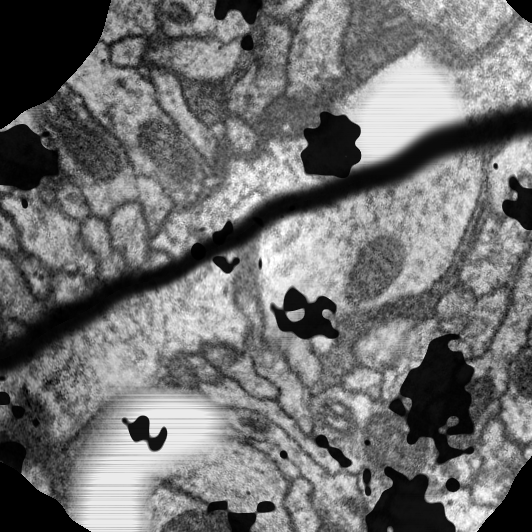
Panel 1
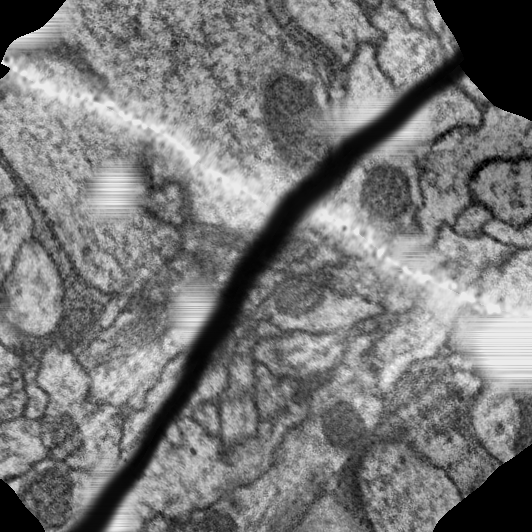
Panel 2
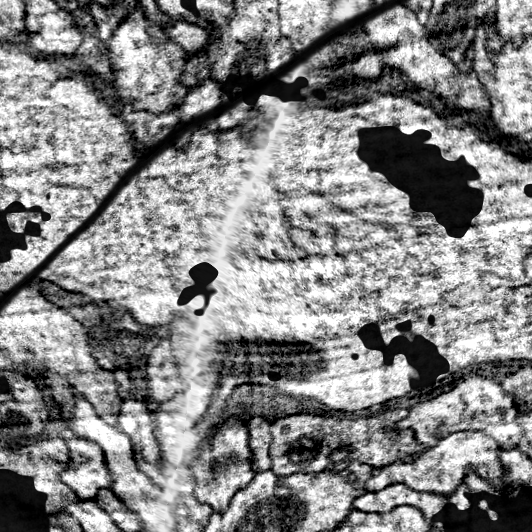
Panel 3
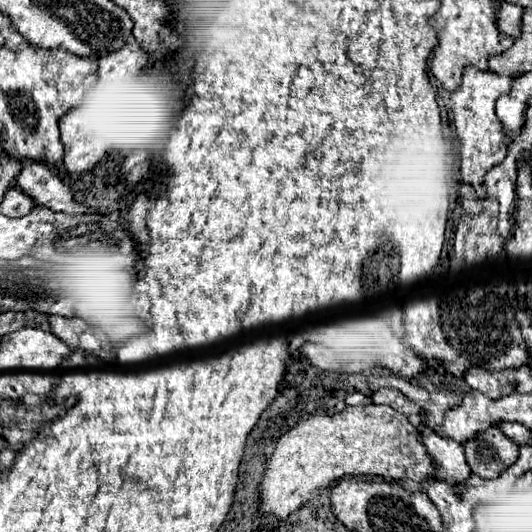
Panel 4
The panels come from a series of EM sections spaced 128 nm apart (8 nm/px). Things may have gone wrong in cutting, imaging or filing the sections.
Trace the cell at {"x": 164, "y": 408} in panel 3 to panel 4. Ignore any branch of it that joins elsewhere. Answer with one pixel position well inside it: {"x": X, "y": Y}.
{"x": 390, "y": 353}

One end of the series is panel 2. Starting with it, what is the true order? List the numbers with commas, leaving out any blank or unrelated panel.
2, 1, 4, 3

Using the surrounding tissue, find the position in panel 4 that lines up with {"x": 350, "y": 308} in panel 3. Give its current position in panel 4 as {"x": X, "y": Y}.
{"x": 337, "y": 213}

